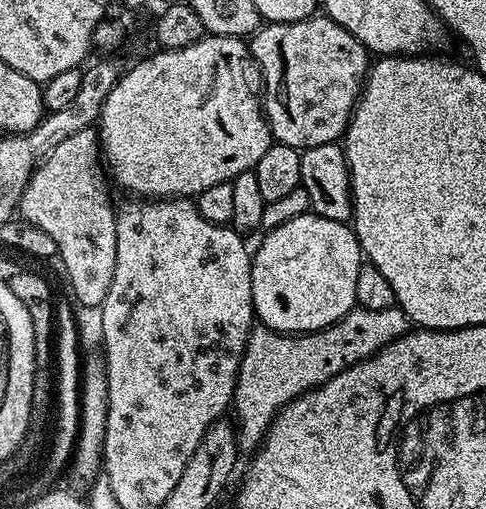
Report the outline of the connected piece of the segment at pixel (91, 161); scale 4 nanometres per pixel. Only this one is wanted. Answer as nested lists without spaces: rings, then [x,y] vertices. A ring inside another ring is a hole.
[[[88,127],[59,143],[54,149],[54,154],[36,165],[20,196],[19,215],[27,223],[46,230],[46,234],[54,238],[56,256],[64,263],[64,272],[68,275],[69,282],[72,283],[73,294],[76,295],[75,303],[81,309],[82,307],[99,309],[106,294],[110,294],[110,282],[114,282],[114,266],[118,258],[117,209],[112,208],[107,183],[109,184],[109,181],[106,179],[106,168],[102,163],[100,137],[95,127]]]

